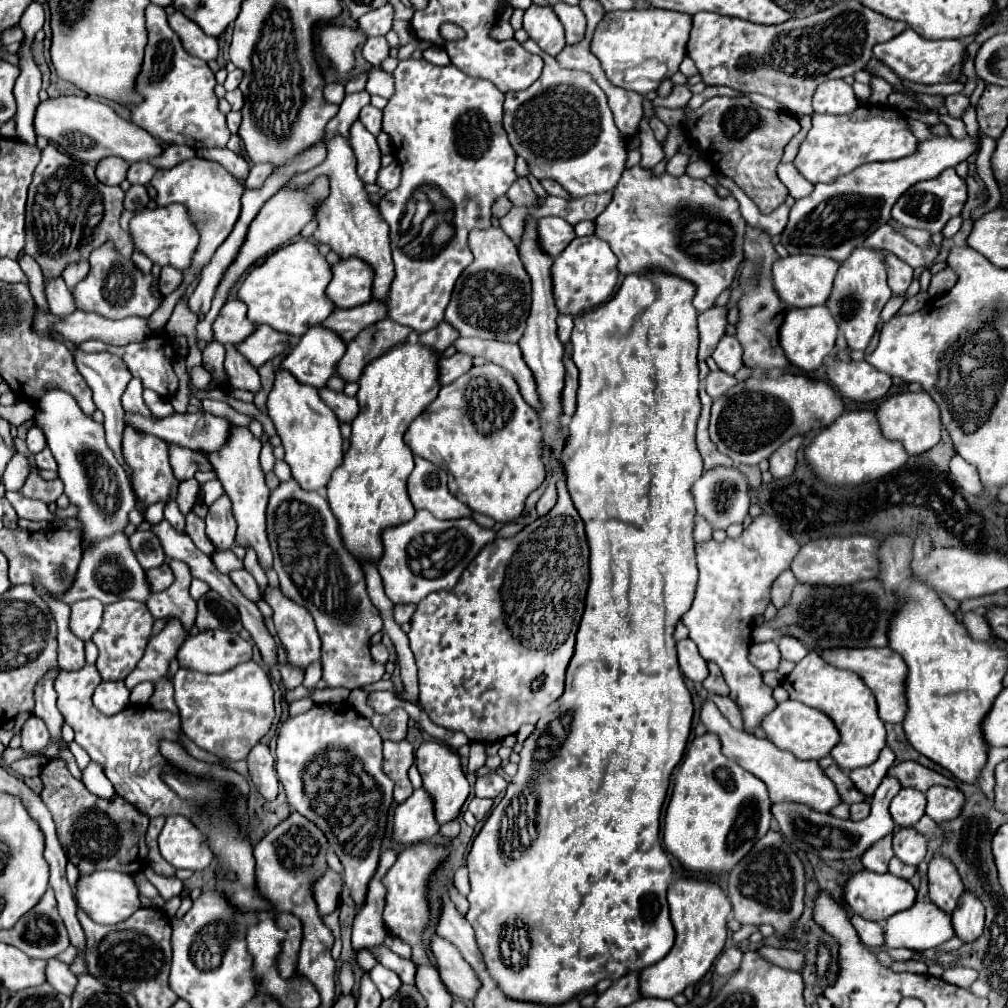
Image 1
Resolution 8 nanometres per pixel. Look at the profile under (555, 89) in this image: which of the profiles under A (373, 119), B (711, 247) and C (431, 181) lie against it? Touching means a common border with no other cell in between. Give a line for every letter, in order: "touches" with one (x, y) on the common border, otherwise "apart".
A: apart
B: touches (619, 178)
C: touches (504, 127)

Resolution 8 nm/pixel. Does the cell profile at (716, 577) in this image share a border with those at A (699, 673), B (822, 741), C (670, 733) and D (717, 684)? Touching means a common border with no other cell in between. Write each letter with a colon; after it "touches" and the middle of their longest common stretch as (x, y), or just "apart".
A: touches (698, 649)
B: touches (768, 713)
C: touches (696, 585)
D: touches (722, 675)

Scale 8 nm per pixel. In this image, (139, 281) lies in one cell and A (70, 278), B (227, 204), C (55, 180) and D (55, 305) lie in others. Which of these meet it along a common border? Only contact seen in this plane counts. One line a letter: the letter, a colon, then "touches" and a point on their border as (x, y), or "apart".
A: touches (84, 277)
B: touches (156, 309)
C: touches (114, 250)
D: touches (74, 300)

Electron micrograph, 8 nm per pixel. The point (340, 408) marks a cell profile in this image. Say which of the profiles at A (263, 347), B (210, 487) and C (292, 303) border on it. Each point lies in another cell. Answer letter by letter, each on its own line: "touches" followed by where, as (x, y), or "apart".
A: apart
B: apart
C: apart

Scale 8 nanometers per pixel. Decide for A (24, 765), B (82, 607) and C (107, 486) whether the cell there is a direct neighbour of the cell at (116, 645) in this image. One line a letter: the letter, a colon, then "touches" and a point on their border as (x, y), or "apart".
A: apart
B: touches (100, 623)
C: touches (125, 598)

